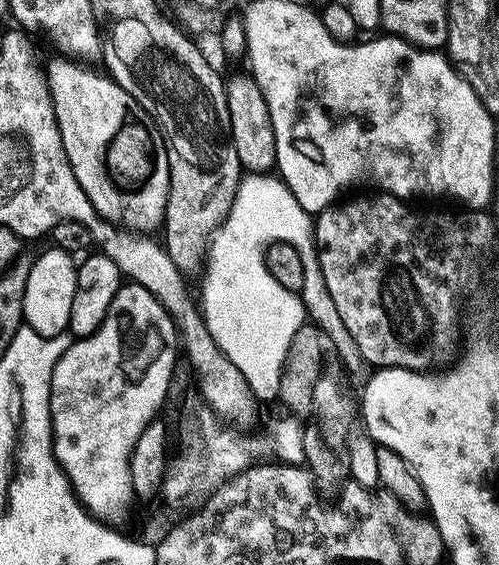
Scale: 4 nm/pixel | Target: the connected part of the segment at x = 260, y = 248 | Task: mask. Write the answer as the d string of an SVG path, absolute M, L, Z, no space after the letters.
M247 173L238 180L231 211L209 243L201 301L203 319L213 341L244 374L259 401L278 396L289 341L305 326L303 302L271 275L267 249L273 243L289 243L295 236L305 239L311 231L312 216L301 209L282 179L271 173Z

